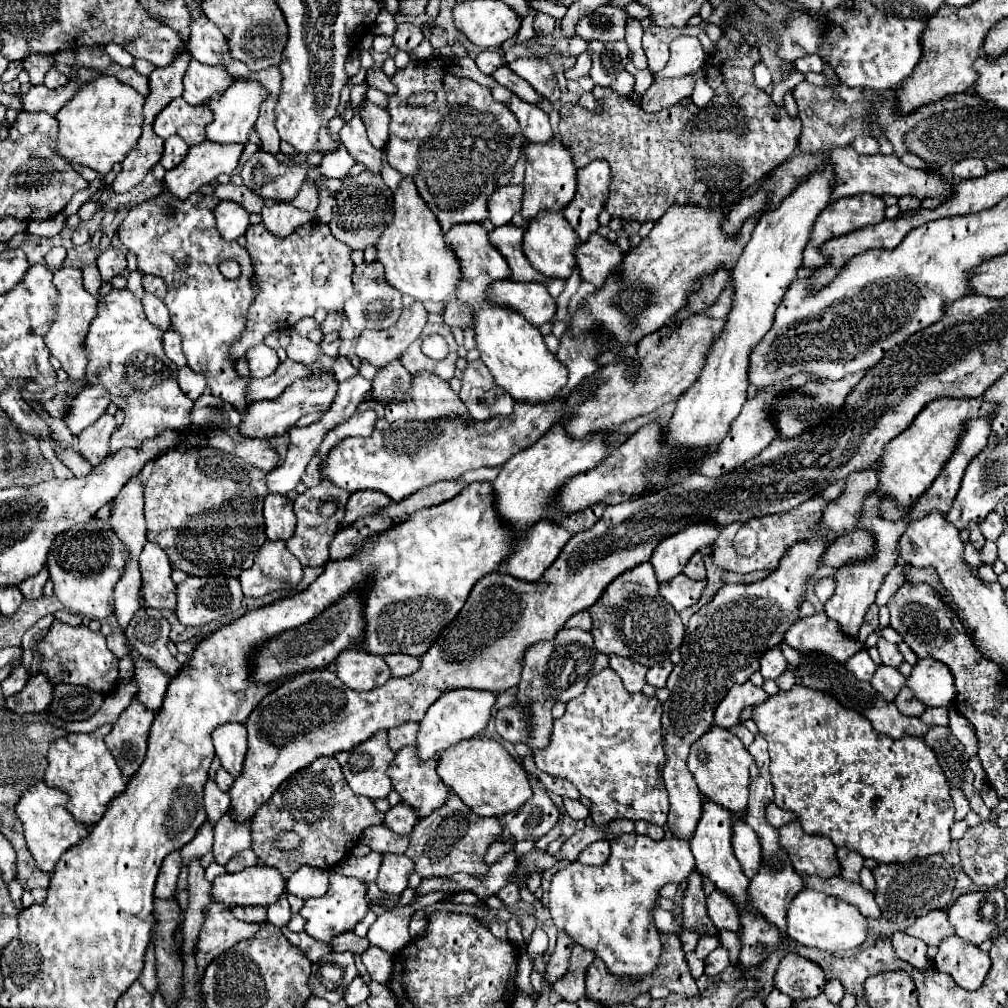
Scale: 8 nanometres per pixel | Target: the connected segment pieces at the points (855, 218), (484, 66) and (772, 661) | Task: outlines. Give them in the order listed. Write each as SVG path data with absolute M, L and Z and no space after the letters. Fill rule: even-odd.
M859 193L859 195L851 195L851 197L843 197L843 199L837 199L833 203L829 203L821 213L819 213L819 219L815 221L815 227L813 227L813 233L811 233L811 239L805 247L805 253L803 253L803 267L805 269L817 269L819 265L827 265L827 257L823 257L823 243L827 243L829 239L835 239L839 235L847 235L855 229L861 229L865 225L875 225L875 223L881 223L885 219L885 203L881 197L875 197L871 193Z
M513 39L507 41L507 43L503 43L497 51L495 51L495 49L481 51L481 53L477 55L477 59L475 59L479 71L485 73L485 75L491 75L495 69L499 69L499 67L503 65L503 61L505 61L505 51L507 51L511 45L513 45Z
M777 645L777 647L773 647L773 649L769 649L765 655L763 655L763 659L761 659L761 675L765 677L765 679L777 679L783 671L787 669L787 661L785 661L785 657L783 657L783 651L781 651L781 647Z

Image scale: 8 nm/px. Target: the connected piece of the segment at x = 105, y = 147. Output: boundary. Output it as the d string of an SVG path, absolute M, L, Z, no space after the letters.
M101 75L83 87L63 109L55 115L59 121L57 151L67 161L87 165L105 177L115 163L121 163L123 157L137 145L143 125L143 97L135 93L129 85L123 85L115 77Z

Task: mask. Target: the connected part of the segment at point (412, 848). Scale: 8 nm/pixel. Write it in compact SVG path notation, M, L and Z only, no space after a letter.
M455 793L449 795L443 807L435 809L429 817L419 819L411 831L411 841L405 853L413 853L415 873L423 879L427 877L451 877L455 873L469 873L473 877L483 877L489 865L485 863L487 847L497 841L501 833L501 823L497 817L475 815Z

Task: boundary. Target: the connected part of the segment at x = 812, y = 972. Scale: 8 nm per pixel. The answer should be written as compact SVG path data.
M787 953L775 973L775 987L793 999L817 997L823 993L825 975L813 961L797 953Z

